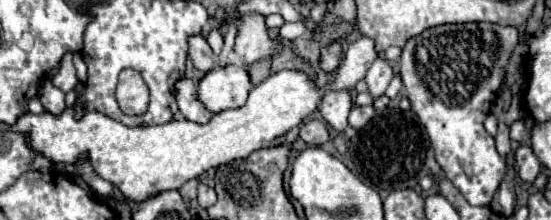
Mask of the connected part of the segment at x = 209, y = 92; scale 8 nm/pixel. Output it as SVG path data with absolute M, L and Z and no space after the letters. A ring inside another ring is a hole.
M224 66L210 70L198 84L200 100L210 112L238 108L246 102L252 90L250 74L244 66Z

